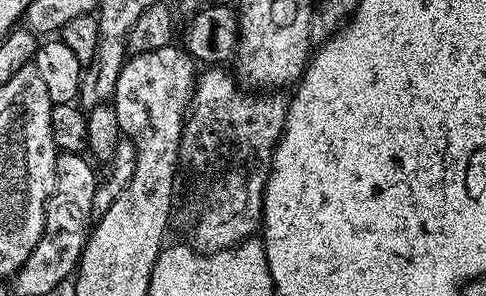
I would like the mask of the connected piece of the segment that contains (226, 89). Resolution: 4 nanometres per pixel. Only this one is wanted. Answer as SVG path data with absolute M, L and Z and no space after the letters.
M223 69L204 70L207 72L196 78L195 92L191 94L191 106L187 108L179 142L180 164L187 166L203 186L203 212L195 223L193 243L204 253L233 247L260 230L263 194L271 175L271 162L283 132L289 102L283 93L252 93L240 86L230 70L219 70Z

